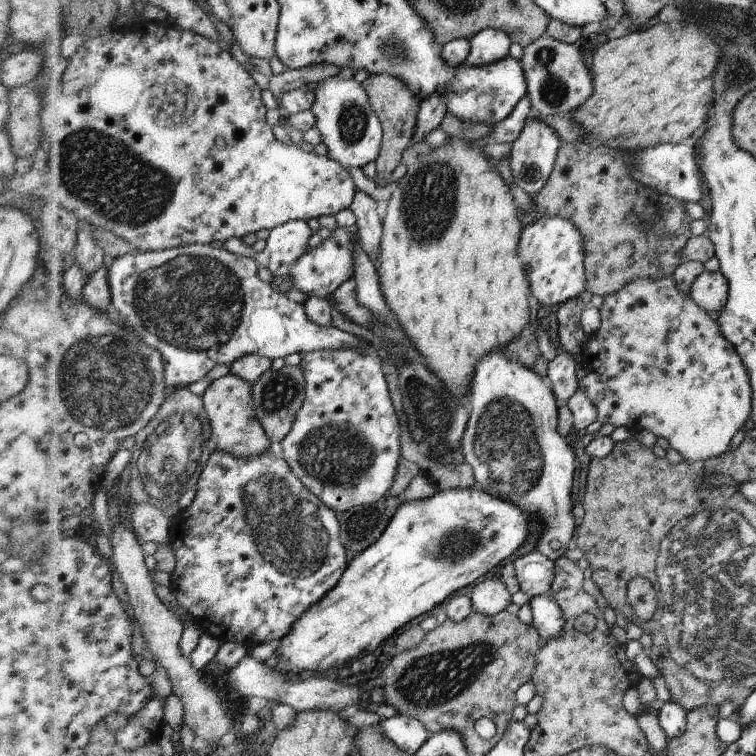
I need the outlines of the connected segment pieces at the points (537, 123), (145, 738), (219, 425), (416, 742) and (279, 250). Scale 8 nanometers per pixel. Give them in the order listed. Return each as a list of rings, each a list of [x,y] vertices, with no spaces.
[[[528,114],[520,135],[514,142],[511,142],[509,161],[514,184],[520,186],[530,197],[540,193],[555,168],[561,145],[561,137],[553,127],[537,115]]]
[[[151,699],[137,715],[129,717],[128,726],[117,733],[120,746],[133,751],[148,745],[150,741],[158,741],[162,736],[165,706],[167,700]]]
[[[230,372],[211,382],[203,397],[213,426],[217,449],[228,451],[239,457],[257,457],[272,449],[269,437],[255,405],[254,383]]]
[[[398,714],[386,720],[381,720],[376,726],[383,730],[383,733],[392,742],[397,743],[403,751],[408,754],[416,755],[417,750],[425,743],[425,740],[430,736],[429,730],[417,719],[408,715]]]
[[[294,219],[272,230],[266,248],[258,253],[260,266],[269,268],[273,274],[272,284],[279,290],[283,281],[292,283],[291,289],[284,294],[302,306],[310,296],[294,284],[293,270],[298,259],[311,249],[308,246],[310,237],[312,230],[306,221]]]

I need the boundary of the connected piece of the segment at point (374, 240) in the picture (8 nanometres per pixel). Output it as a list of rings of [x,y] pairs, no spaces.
[[[357,189],[353,204],[349,208],[356,216],[354,227],[357,228],[358,239],[360,239],[364,252],[369,254],[372,262],[379,264],[383,224],[380,223],[376,206],[376,201],[372,197]]]

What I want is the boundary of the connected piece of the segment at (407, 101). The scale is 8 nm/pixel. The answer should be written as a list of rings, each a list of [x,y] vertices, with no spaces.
[[[389,73],[370,75],[361,85],[365,87],[371,106],[377,113],[377,117],[382,121],[384,144],[380,156],[375,161],[377,171],[373,179],[376,186],[385,187],[397,166],[404,161],[404,152],[411,144],[415,132],[421,102],[405,83]]]

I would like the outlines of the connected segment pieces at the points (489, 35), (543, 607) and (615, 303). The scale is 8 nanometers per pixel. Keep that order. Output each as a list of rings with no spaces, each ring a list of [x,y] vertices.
[[[486,27],[469,39],[470,50],[464,65],[484,66],[509,55],[512,39],[500,29]]]
[[[550,594],[532,597],[529,605],[533,614],[533,625],[540,632],[542,642],[557,639],[563,633],[565,621],[563,610]]]
[[[672,275],[670,277],[664,276],[654,279],[634,279],[617,293],[606,295],[603,298],[603,305],[599,311],[601,314],[601,327],[591,337],[586,354],[583,354],[582,360],[580,360],[587,374],[581,382],[578,382],[578,387],[582,387],[587,392],[587,397],[597,407],[597,420],[602,422],[602,424],[609,422],[616,427],[625,426],[634,435],[641,430],[649,430],[657,437],[662,436],[662,438],[666,438],[670,448],[674,448],[676,452],[679,452],[684,460],[708,461],[709,458],[720,457],[721,454],[728,451],[732,436],[750,418],[750,412],[752,412],[752,408],[750,408],[750,404],[752,404],[752,390],[750,390],[749,374],[742,358],[736,354],[734,345],[726,340],[721,328],[718,328],[718,324],[704,312],[702,307],[698,308],[697,303],[690,296],[681,293],[677,289]]]

